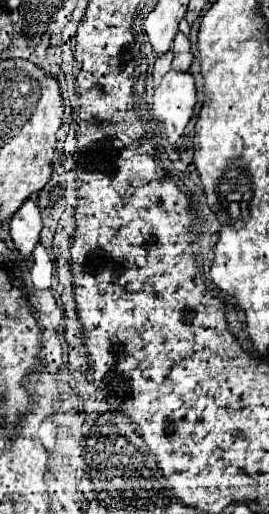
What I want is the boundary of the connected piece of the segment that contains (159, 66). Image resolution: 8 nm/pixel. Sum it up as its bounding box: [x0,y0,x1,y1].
[154,50,172,84]

